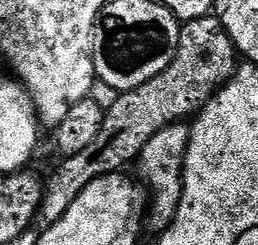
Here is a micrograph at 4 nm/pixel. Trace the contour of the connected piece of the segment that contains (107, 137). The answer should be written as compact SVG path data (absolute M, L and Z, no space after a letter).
M208 16L189 20L179 27L179 47L177 56L161 76L153 76L149 84L141 84L141 88L122 91L112 106L106 107L101 132L77 155L69 155L62 159L60 166L48 177L43 192L43 202L37 213L40 227L51 226L65 212L69 212L69 204L93 184L101 176L118 174L126 171L127 165L134 163L139 153L161 132L174 122L186 123L192 116L210 102L211 97L225 85L237 69L237 51L229 32L221 24L218 16Z

